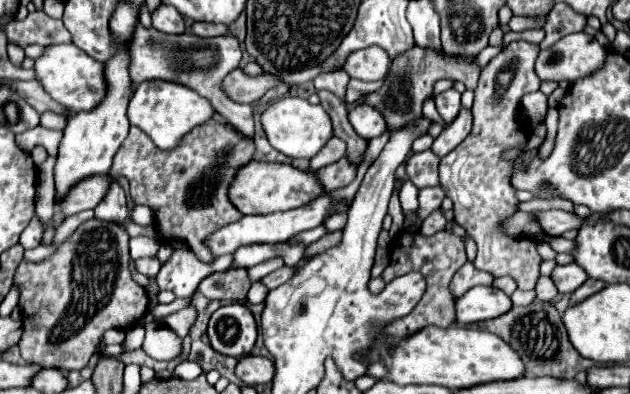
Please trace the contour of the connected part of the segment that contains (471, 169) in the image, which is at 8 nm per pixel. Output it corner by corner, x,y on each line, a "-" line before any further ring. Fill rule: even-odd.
512,41
500,55
496,55
484,69
474,91
474,125
470,135
452,149
440,161
440,185
446,197
454,203
454,221
462,225
468,235
474,237
478,245
478,255
474,267
486,271
494,277
510,275
518,281
520,289
534,289
540,277
540,255
536,251
536,241
532,239
512,239
500,231
500,221
516,211
516,195
510,185
512,161
504,161
502,151
506,147
522,147
528,139
528,129
516,119
520,107
520,97
530,91
538,91
540,81
534,73
534,61
538,57
538,45
528,41

